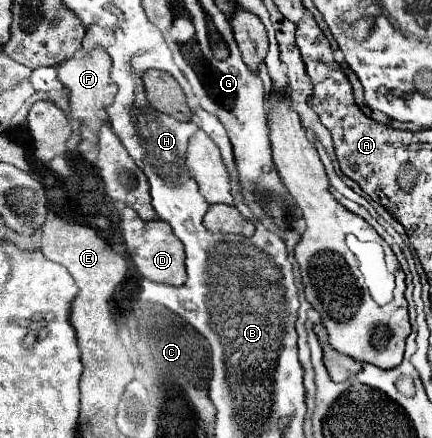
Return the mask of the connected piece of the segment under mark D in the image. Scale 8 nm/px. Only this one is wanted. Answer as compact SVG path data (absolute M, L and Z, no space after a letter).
M125 207L123 215L121 215L121 231L123 231L125 245L127 245L127 253L143 277L147 277L155 283L167 283L167 285L175 285L175 287L185 283L187 273L185 273L183 243L173 235L173 229L165 221L161 221L161 219L143 221L135 213L135 209Z

